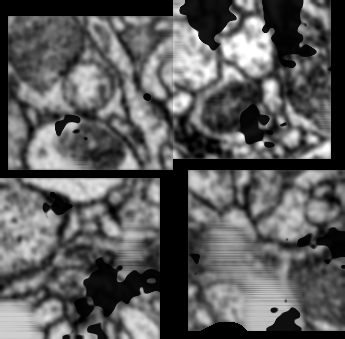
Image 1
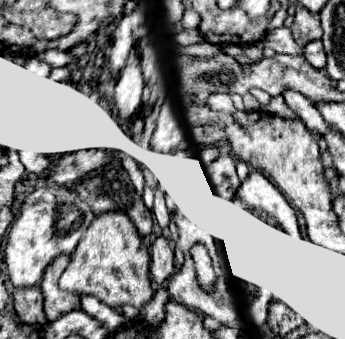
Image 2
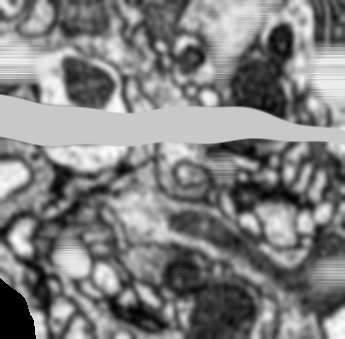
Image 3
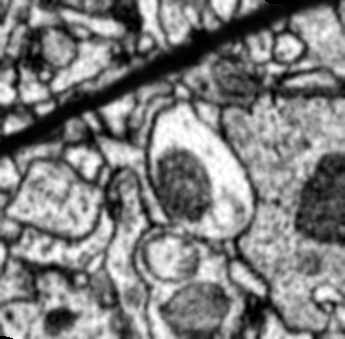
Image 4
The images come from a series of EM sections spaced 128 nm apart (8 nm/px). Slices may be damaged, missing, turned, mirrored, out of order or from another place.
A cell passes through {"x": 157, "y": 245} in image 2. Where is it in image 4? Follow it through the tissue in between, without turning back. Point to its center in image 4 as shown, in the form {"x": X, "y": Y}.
{"x": 85, "y": 158}

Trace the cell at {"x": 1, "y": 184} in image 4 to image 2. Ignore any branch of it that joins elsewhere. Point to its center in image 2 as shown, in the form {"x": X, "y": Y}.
{"x": 50, "y": 223}

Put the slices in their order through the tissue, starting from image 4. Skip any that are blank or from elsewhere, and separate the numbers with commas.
4, 1, 3, 2

